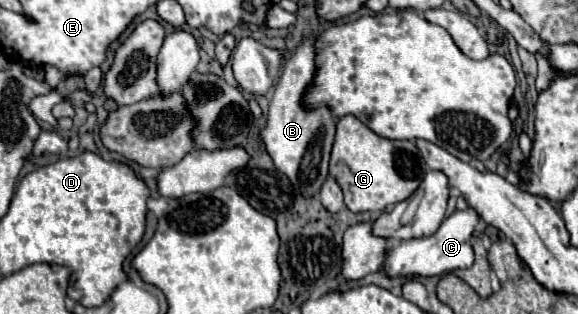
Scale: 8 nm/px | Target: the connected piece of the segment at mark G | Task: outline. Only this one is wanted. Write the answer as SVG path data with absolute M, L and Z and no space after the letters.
M342 116L336 124L336 142L330 158L330 176L342 186L352 212L380 214L386 206L406 200L422 182L424 160L410 140L388 140L374 134L356 116Z

